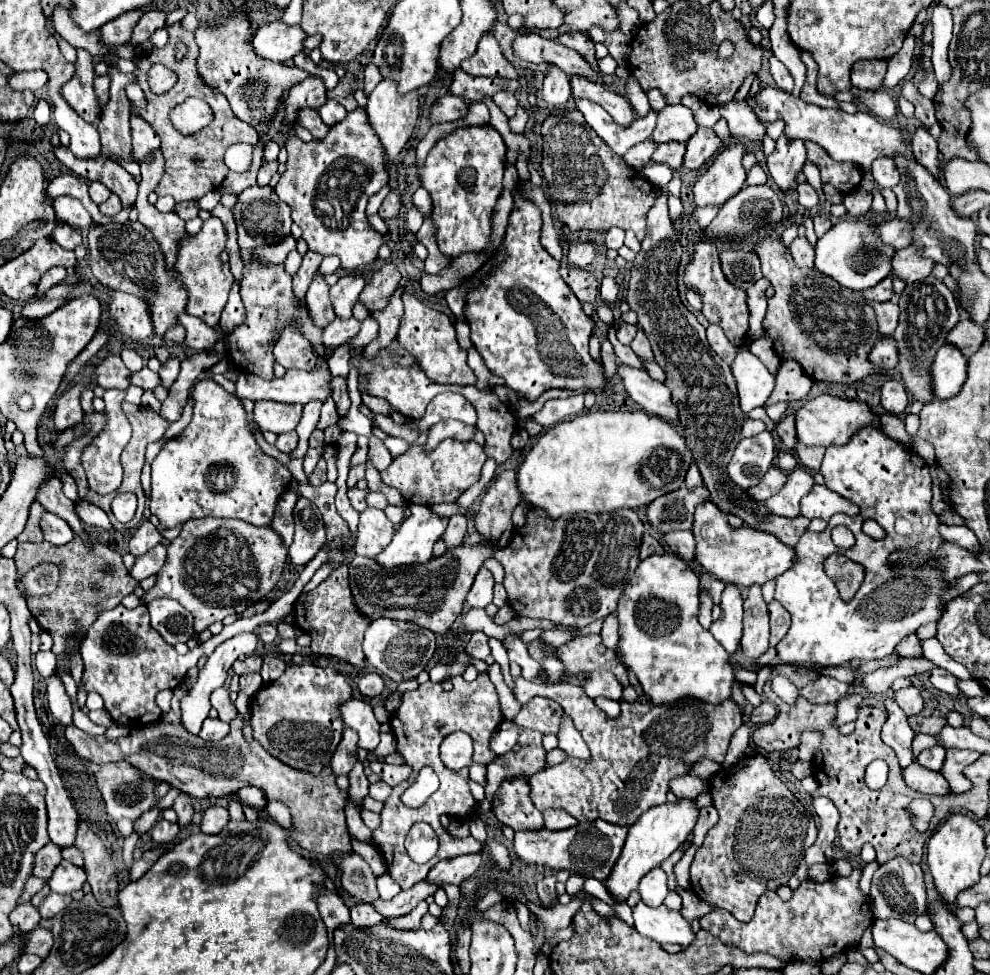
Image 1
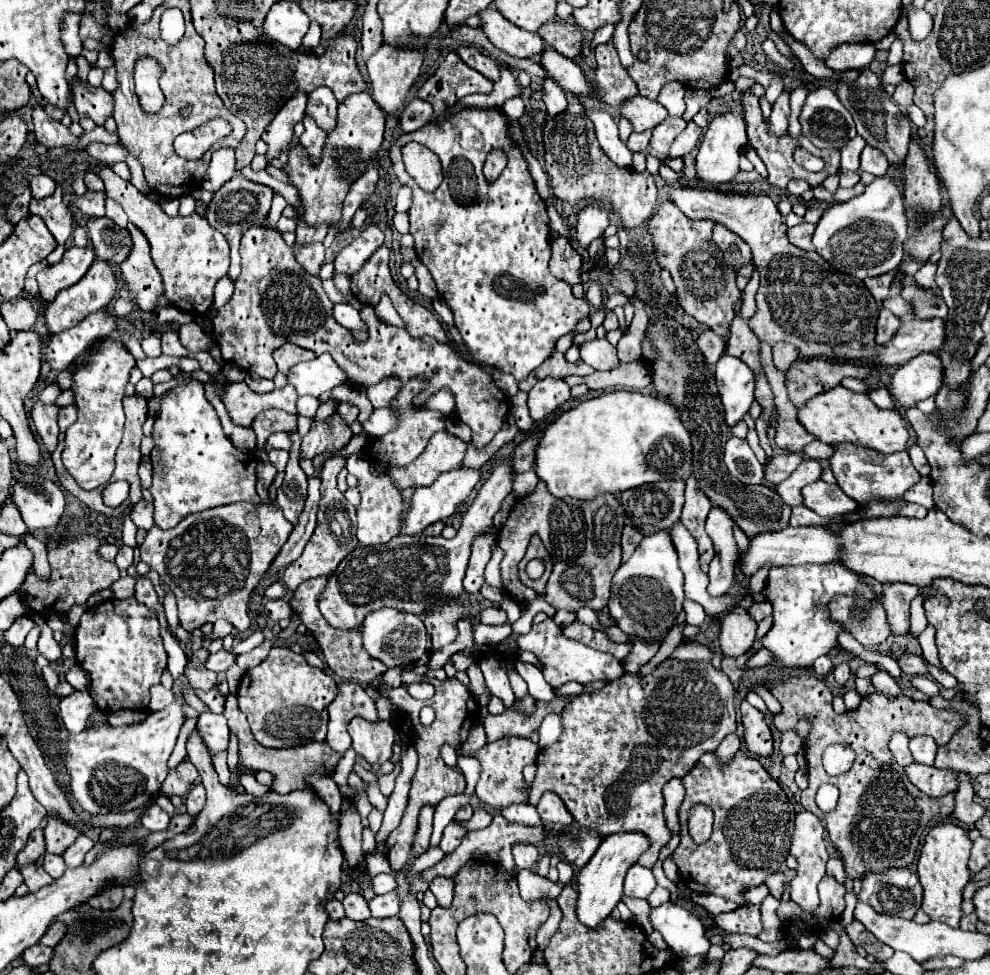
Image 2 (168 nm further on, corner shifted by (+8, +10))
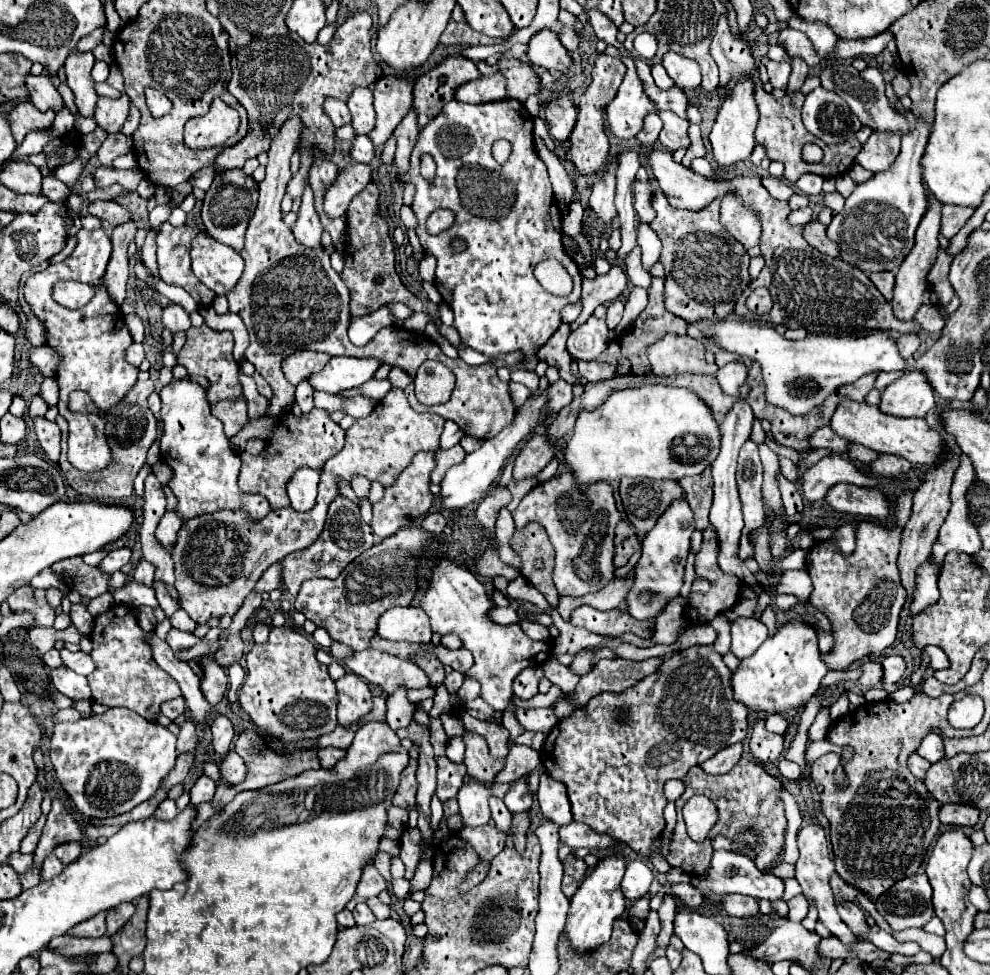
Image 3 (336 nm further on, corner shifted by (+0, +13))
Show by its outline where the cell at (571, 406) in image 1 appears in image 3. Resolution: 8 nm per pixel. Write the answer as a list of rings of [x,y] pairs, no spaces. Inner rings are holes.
[[[558,380],[558,382],[550,384],[550,388],[548,388],[548,406],[546,406],[544,416],[560,412],[570,402],[572,402],[572,386],[568,386],[568,382]]]

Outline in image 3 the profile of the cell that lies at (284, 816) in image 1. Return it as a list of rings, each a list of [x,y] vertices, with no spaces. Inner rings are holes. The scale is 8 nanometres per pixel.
[[[230,750],[224,758],[220,758],[220,778],[224,782],[230,782],[230,784],[236,784],[236,782],[242,782],[246,778],[246,766],[242,762],[242,758]]]

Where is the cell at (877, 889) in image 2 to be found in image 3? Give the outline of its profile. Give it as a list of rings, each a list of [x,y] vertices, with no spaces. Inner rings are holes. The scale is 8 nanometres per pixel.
[[[914,874],[896,882],[874,904],[892,930],[922,928],[934,916],[932,888],[926,874]]]

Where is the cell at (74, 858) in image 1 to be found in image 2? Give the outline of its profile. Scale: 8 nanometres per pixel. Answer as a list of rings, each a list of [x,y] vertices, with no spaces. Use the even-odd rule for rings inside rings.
[[[79,834],[76,841],[68,847],[68,853],[64,853],[64,861],[68,868],[76,868],[78,865],[82,865],[85,855],[93,848],[95,842],[84,834]]]

